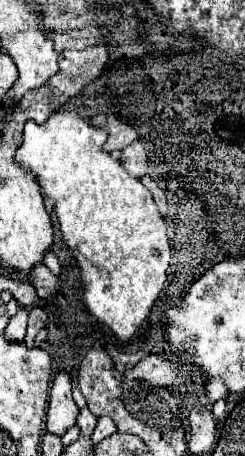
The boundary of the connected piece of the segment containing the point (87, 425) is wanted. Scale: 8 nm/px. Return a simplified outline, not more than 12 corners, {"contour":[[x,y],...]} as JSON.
{"contour":[[82,408],[76,424],[80,436],[90,436],[96,428],[96,416]]}

